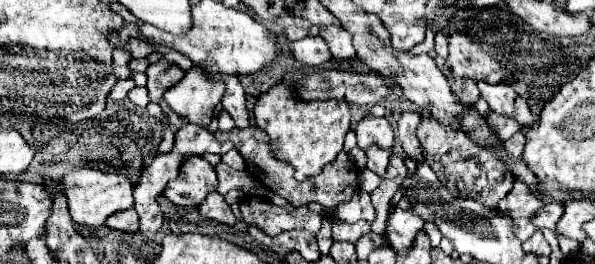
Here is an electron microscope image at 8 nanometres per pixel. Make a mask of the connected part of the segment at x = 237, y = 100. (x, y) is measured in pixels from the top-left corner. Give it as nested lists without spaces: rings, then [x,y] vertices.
[[[214,74],[214,78],[220,78],[226,82],[226,94],[222,98],[222,106],[230,112],[230,116],[234,118],[238,128],[248,128],[250,122],[250,114],[246,108],[246,94],[238,82],[236,76],[226,76],[226,74]]]

